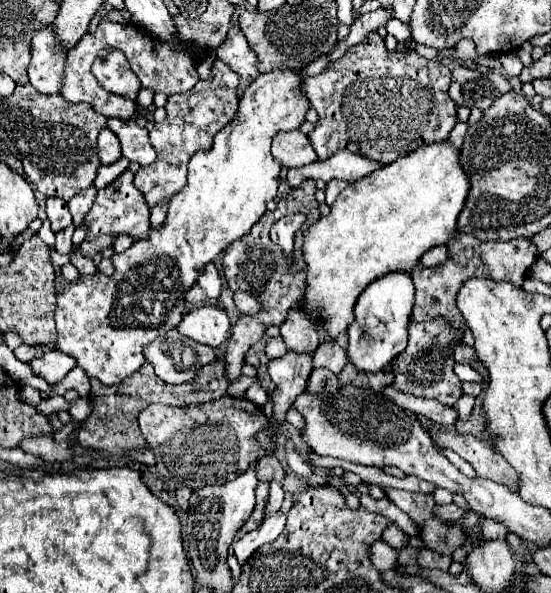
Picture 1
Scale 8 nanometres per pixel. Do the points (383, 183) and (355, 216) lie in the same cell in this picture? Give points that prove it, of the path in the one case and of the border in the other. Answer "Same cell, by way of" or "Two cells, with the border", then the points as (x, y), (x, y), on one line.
Same cell, by way of (368, 199)

